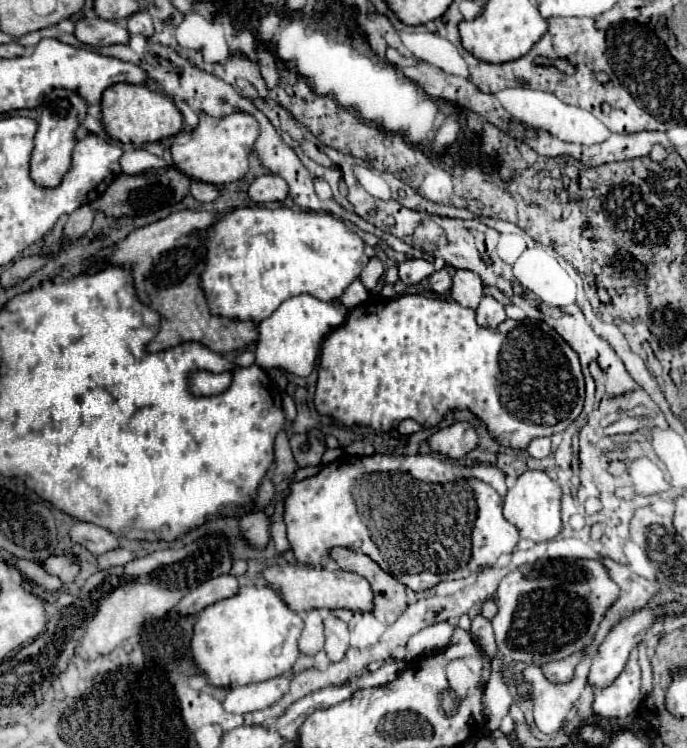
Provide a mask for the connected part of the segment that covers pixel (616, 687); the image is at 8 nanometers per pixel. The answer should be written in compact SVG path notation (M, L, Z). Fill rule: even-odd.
M632 654L628 660L628 666L624 672L616 678L616 682L602 690L596 692L594 696L594 712L600 718L626 718L636 710L636 704L642 700L640 694L640 666L638 666L638 656Z

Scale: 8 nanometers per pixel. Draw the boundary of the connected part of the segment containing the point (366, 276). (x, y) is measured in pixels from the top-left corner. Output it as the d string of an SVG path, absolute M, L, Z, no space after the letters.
M374 256L374 258L370 258L370 264L364 268L364 272L360 274L360 280L362 280L362 284L368 288L368 290L374 290L376 286L378 286L378 282L380 282L380 278L382 278L382 262Z

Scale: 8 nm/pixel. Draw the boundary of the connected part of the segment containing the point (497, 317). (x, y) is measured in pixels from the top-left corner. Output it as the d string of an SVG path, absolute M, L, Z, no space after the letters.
M484 296L480 306L476 308L476 320L480 326L490 326L490 328L496 328L498 324L502 324L506 320L506 312L504 312L504 306L492 298L492 296Z

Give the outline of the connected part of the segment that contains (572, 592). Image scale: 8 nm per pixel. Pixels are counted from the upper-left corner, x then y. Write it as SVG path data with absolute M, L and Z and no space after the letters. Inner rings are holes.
M548 560L524 564L502 578L496 590L498 612L492 618L492 628L496 636L498 656L506 662L524 662L540 666L544 662L562 660L572 652L586 648L592 642L604 612L618 598L620 588L610 580L604 564L600 560Z

